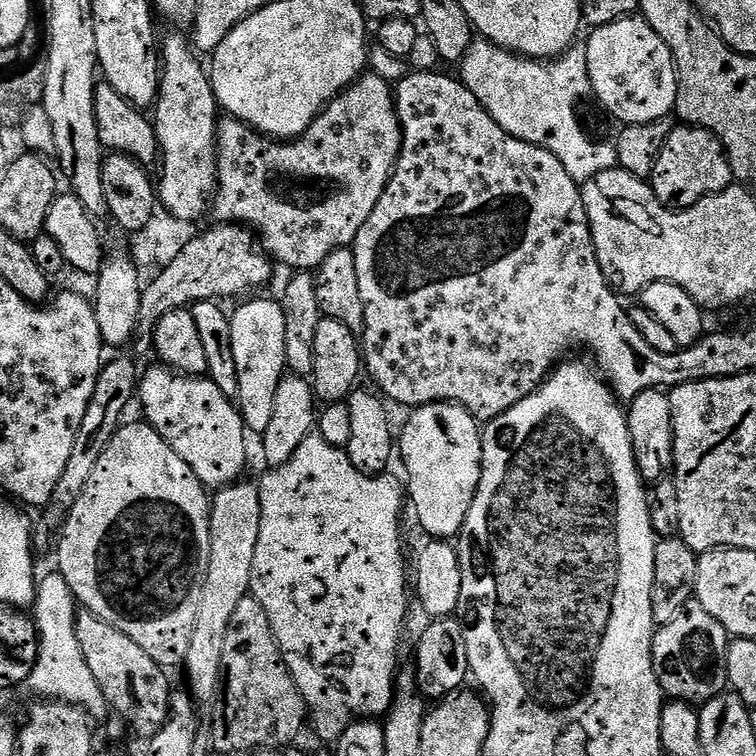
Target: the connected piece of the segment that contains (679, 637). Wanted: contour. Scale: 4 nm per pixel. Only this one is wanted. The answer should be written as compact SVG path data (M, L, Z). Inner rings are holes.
M692 599L688 607L674 618L674 622L661 624L655 629L652 638L652 661L654 674L660 683L660 689L669 701L680 700L684 704L703 706L715 696L725 695L728 688L728 645L730 637L712 615L701 606L700 601Z

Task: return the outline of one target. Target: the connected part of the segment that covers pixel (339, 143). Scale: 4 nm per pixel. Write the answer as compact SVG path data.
M365 74L356 83L349 86L345 92L335 96L330 103L320 112L319 118L304 132L303 136L296 137L295 140L281 142L275 138L260 135L254 128L248 127L240 120L231 118L225 119L219 125L216 137L216 187L214 189L214 212L216 208L216 220L220 222L235 222L241 226L247 226L258 237L258 244L261 249L277 265L285 264L291 270L316 270L323 264L324 260L334 254L334 250L346 248L356 243L358 230L366 226L366 218L374 211L374 206L378 206L378 198L386 190L386 186L392 177L392 171L396 168L396 160L400 157L402 138L404 131L400 128L400 119L396 113L396 98L394 88L391 83L373 74Z

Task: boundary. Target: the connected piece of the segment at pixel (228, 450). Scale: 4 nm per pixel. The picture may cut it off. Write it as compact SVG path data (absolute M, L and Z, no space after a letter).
M155 366L148 373L143 373L138 384L138 404L144 407L143 419L162 439L194 470L194 474L204 483L205 489L219 490L227 488L229 484L237 483L248 464L248 440L244 420L240 416L239 407L227 396L214 386L214 382L207 378L185 376L177 374L167 367Z

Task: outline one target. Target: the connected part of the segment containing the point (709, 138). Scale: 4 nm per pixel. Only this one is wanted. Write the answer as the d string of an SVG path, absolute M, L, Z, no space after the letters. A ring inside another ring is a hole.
M691 126L673 127L650 177L652 189L660 203L673 210L692 208L699 200L724 191L733 180L732 165L724 155L723 144L704 128Z

